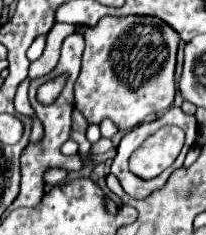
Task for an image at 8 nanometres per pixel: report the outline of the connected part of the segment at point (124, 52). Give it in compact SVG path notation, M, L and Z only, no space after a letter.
M105 16L93 28L85 30L85 52L81 74L75 84L75 108L87 118L89 124L101 124L109 118L121 132L145 122L153 114L165 112L175 98L175 56L179 36L155 16Z

